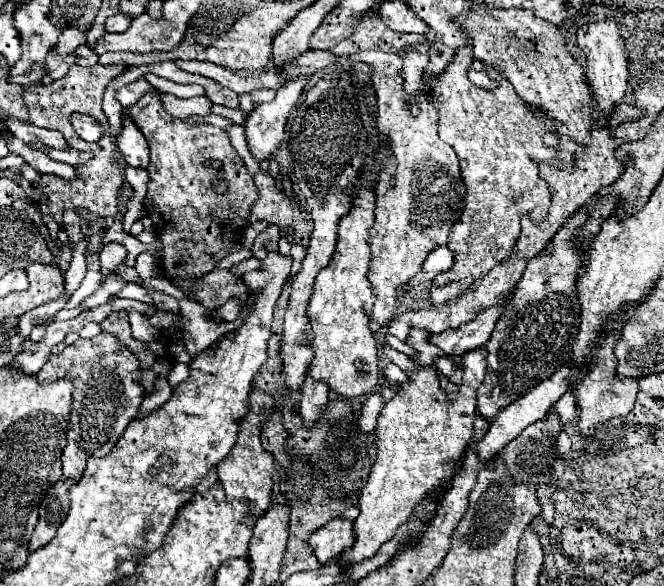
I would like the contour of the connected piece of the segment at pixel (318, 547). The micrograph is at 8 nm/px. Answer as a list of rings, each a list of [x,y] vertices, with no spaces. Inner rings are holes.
[[[334,518],[320,526],[312,536],[310,536],[310,546],[314,548],[320,564],[326,564],[332,558],[338,558],[348,546],[354,544],[352,536],[352,520],[346,518]]]

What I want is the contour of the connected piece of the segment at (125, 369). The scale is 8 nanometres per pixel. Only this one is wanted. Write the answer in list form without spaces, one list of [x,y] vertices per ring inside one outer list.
[[[102,332],[90,340],[78,340],[66,346],[60,354],[52,356],[44,368],[38,372],[40,384],[50,384],[60,378],[72,382],[72,414],[68,422],[68,444],[62,454],[62,474],[64,478],[80,478],[90,456],[106,456],[116,440],[122,436],[124,428],[144,400],[144,386],[140,384],[140,358],[124,348],[116,336]]]

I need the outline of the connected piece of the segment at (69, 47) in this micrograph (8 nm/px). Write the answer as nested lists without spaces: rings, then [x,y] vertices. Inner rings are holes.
[[[68,28],[68,30],[64,30],[60,34],[58,44],[56,44],[56,50],[62,52],[62,54],[68,54],[68,52],[72,52],[72,50],[76,50],[80,46],[80,40],[86,42],[86,36],[82,32],[78,32],[78,30],[70,30]]]

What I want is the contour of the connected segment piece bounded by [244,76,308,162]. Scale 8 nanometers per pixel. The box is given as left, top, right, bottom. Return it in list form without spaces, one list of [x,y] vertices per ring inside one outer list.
[[[298,76],[294,80],[288,80],[284,86],[280,86],[272,102],[260,104],[252,114],[248,114],[244,122],[244,134],[246,134],[248,150],[252,152],[256,162],[268,160],[284,142],[286,138],[284,126],[288,114],[292,106],[298,102],[306,82],[308,76]]]

